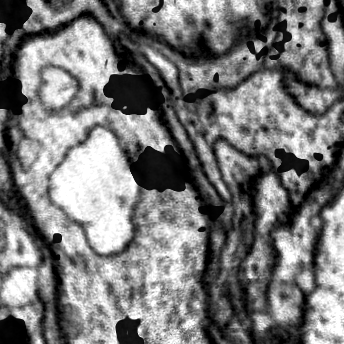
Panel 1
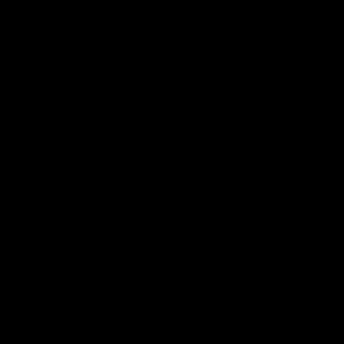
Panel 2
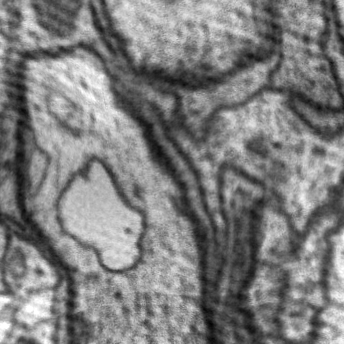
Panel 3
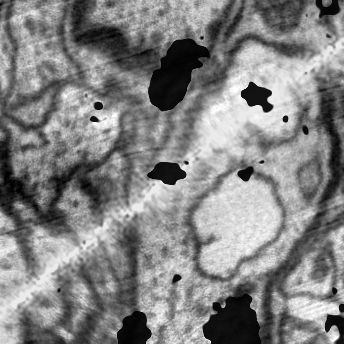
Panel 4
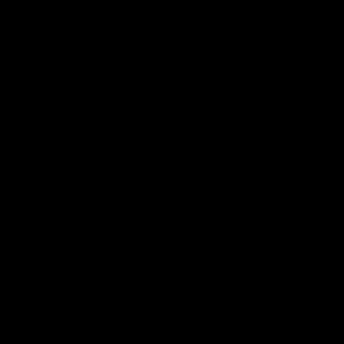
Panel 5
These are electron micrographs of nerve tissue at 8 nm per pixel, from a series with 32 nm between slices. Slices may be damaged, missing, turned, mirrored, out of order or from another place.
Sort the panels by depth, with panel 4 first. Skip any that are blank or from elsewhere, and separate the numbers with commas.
4, 1, 3

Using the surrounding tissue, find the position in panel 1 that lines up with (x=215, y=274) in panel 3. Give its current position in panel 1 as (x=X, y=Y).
(x=220, y=245)

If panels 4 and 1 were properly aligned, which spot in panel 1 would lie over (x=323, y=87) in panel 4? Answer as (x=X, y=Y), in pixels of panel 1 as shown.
(x=8, y=64)

